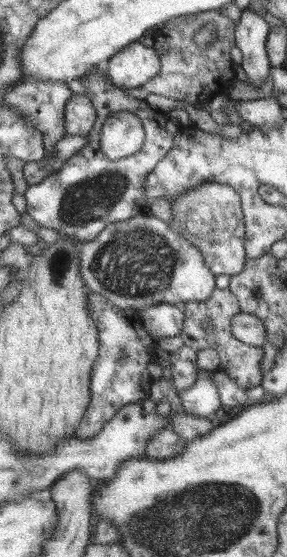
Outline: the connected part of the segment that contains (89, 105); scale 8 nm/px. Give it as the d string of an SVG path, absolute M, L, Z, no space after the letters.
M75 95L67 108L68 135L89 136L95 129L99 114L95 102L87 95Z

